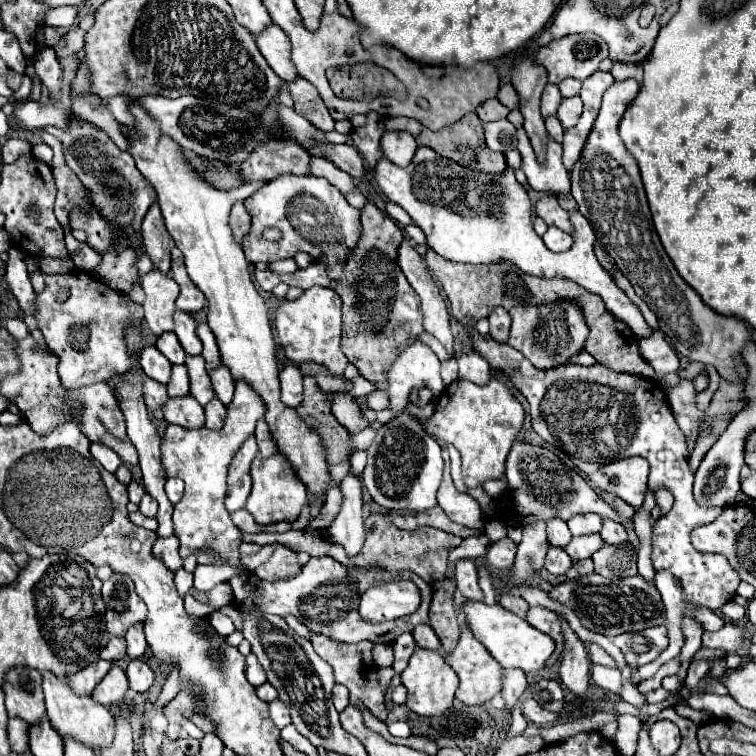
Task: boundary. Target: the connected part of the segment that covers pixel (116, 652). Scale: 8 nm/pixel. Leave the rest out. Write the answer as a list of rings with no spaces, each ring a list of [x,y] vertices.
[[[110,638],[108,644],[100,650],[100,658],[108,660],[120,660],[126,656],[126,640],[124,638]]]

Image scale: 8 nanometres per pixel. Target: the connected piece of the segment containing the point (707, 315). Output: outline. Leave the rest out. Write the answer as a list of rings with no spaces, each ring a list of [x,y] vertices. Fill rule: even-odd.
[[[622,80],[614,82],[612,88],[604,92],[600,114],[588,136],[588,144],[584,146],[584,156],[580,156],[580,164],[570,172],[572,196],[578,202],[578,210],[588,216],[598,244],[612,256],[616,266],[632,282],[636,294],[644,298],[650,310],[658,316],[658,330],[674,350],[690,360],[712,364],[726,380],[736,380],[734,356],[742,352],[742,346],[750,340],[750,332],[736,316],[722,316],[708,308],[680,278],[654,230],[638,164],[618,136],[618,124],[638,90],[636,80]],[[596,156],[606,156],[610,160],[596,160]]]

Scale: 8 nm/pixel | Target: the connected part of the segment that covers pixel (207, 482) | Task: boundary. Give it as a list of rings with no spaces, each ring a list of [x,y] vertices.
[[[236,380],[236,392],[228,406],[228,416],[220,430],[210,428],[184,428],[168,424],[162,438],[162,466],[168,476],[182,478],[186,484],[182,500],[174,506],[174,534],[180,538],[180,556],[196,556],[198,564],[230,560],[238,562],[240,530],[230,520],[224,508],[226,472],[238,446],[254,434],[256,422],[264,418],[266,406],[260,394],[244,380]]]

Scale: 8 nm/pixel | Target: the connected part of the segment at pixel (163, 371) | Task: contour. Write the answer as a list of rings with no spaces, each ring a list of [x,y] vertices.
[[[154,346],[142,348],[142,352],[140,352],[140,366],[142,366],[144,374],[154,378],[156,382],[160,382],[160,384],[168,382],[172,364],[170,364],[168,358],[164,358],[164,354],[158,348],[154,348]]]

